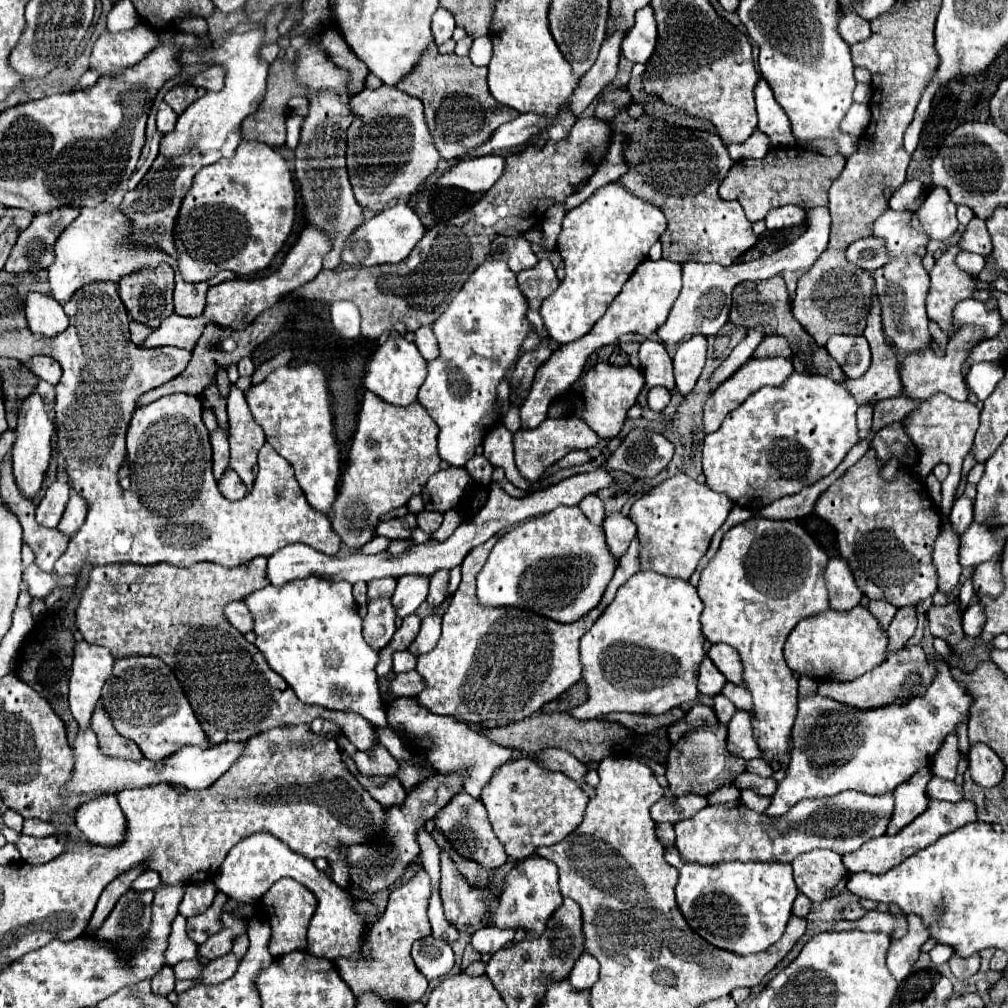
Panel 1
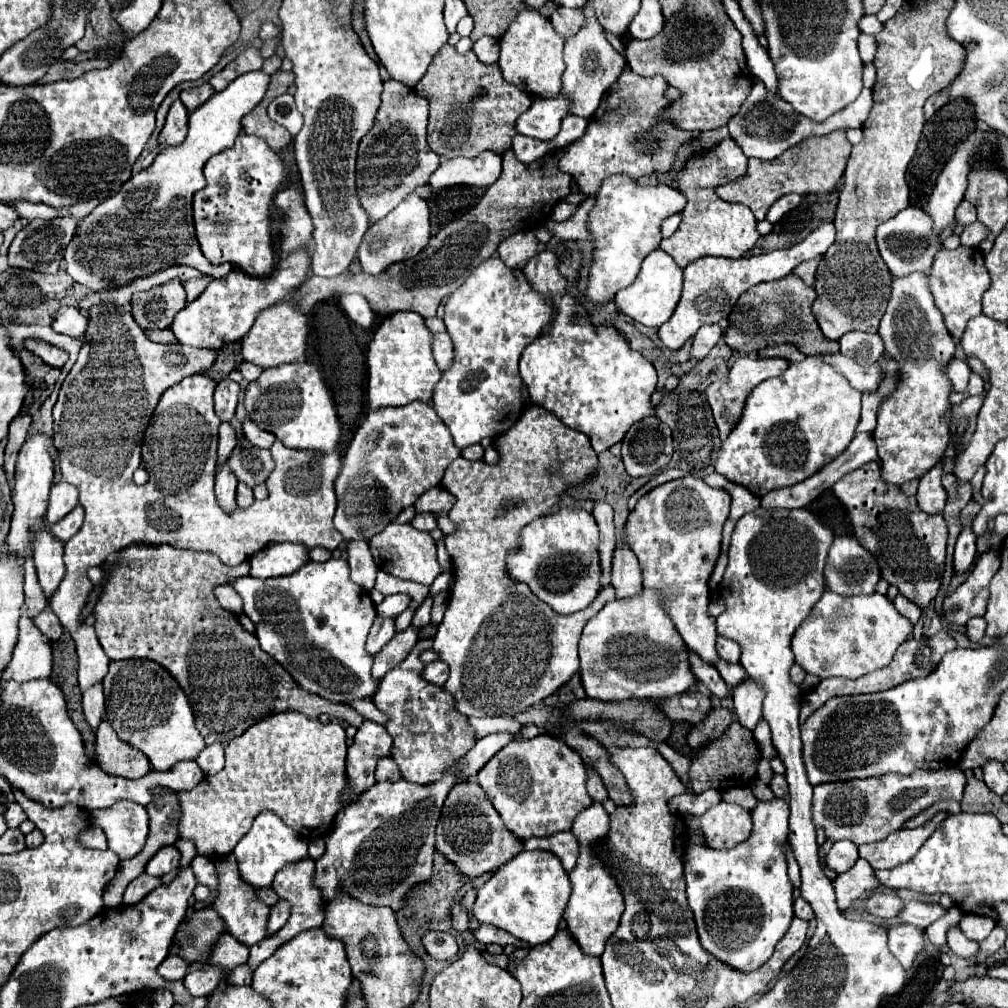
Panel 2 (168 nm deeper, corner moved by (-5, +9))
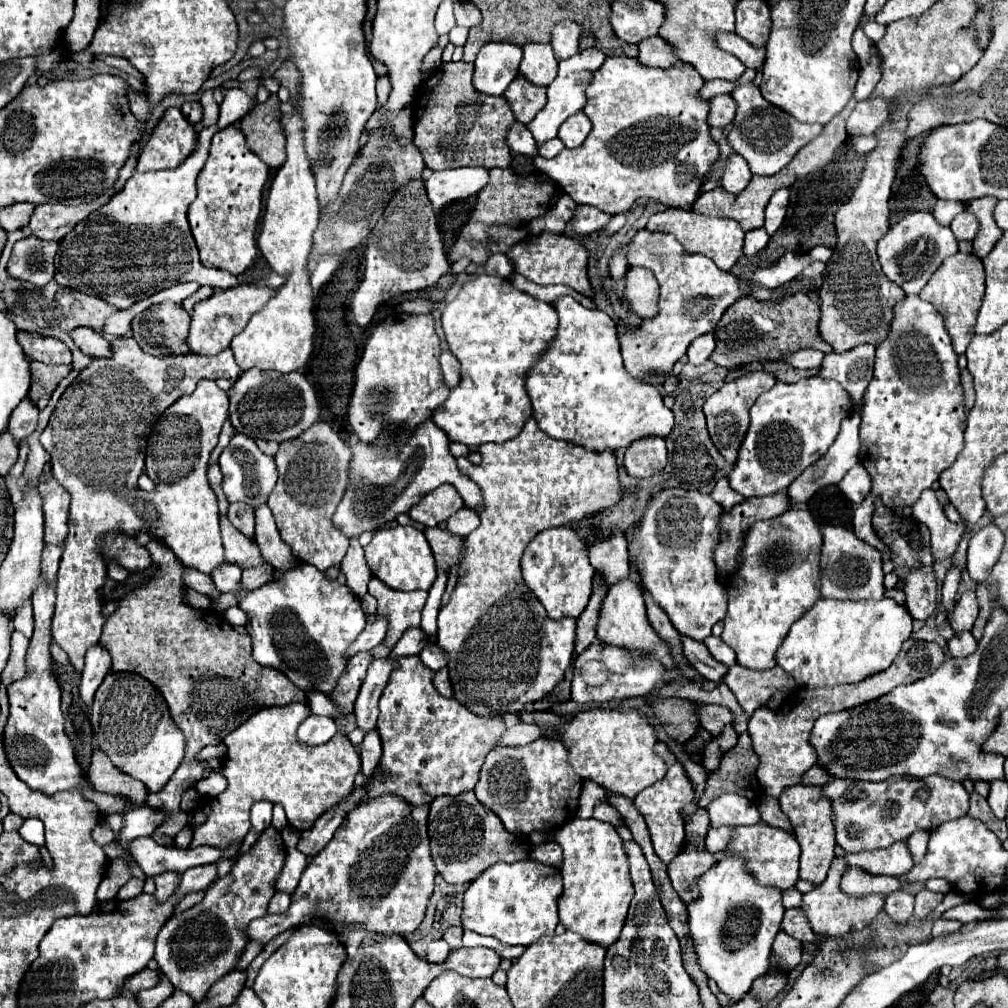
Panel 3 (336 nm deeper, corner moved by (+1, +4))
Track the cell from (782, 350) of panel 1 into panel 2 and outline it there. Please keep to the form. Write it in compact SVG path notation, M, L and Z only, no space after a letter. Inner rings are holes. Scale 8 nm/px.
M779 344L779 346L763 348L763 350L759 350L759 356L761 356L761 358L779 356L779 358L787 358L789 362L799 362L799 360L805 358L805 356L803 356L803 354L801 354L793 344Z

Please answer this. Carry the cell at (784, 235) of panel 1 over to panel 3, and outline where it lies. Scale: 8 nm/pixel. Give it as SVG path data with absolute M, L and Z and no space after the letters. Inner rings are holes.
M843 143L837 153L835 159L827 165L829 169L821 169L815 171L811 175L807 175L805 179L795 181L789 191L791 191L791 205L787 209L787 219L781 225L781 229L777 229L777 233L769 239L769 245L757 253L757 257L741 257L735 267L733 273L737 275L747 275L751 271L755 271L757 267L767 267L777 263L785 253L789 251L797 251L797 253L809 253L813 247L817 245L825 245L825 247L835 247L837 245L837 231L835 231L835 213L837 209L851 199L853 195L853 187L857 187L857 181L861 179L861 171L865 165L865 155L859 155L851 143Z

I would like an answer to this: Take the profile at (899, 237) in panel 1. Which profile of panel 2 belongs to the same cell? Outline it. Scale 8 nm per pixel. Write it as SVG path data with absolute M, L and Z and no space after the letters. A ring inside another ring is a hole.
M927 272L893 276L891 298L881 318L879 336L885 342L885 352L901 364L903 384L899 384L891 400L881 404L873 440L879 450L883 480L901 486L931 470L949 442L949 428L943 422L943 414L951 406L949 394L953 388L943 376L943 366L955 356L955 344L933 302Z

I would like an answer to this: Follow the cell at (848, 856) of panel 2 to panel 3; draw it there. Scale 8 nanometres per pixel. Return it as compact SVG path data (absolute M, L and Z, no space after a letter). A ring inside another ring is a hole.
M835 857L833 863L831 863L827 879L802 897L800 908L806 914L807 919L809 919L809 925L811 925L811 929L816 934L844 936L847 933L853 933L853 931L861 931L885 907L887 895L881 895L881 893L873 893L865 896L850 896L842 893L839 881L841 881L841 875L843 875L845 869L847 869L845 859L843 857ZM859 905L863 905L863 909Z

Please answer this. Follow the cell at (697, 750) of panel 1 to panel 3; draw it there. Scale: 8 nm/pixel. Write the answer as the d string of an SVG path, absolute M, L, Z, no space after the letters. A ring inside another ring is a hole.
M743 733L739 735L737 747L727 751L727 755L723 755L721 759L719 769L709 775L705 793L699 799L699 807L707 807L713 799L725 793L737 793L741 797L747 797L749 801L761 801L763 789L759 787L755 775L757 767L759 767L759 757L753 751L751 737Z

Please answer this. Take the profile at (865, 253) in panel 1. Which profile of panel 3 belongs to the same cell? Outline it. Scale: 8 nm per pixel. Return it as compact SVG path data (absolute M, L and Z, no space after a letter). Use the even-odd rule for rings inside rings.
M909 213L879 241L877 255L885 275L895 281L905 293L919 293L929 277L941 267L945 257L957 255L959 243L951 227L937 223L933 213Z

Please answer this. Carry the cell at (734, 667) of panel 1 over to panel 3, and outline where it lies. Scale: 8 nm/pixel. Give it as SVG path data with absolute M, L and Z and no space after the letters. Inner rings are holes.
M709 635L709 637L705 639L705 645L707 645L707 649L711 651L711 655L713 655L719 663L723 663L723 665L727 665L727 667L731 667L731 665L737 663L737 661L735 661L735 651L733 651L729 645L725 645L719 637Z

